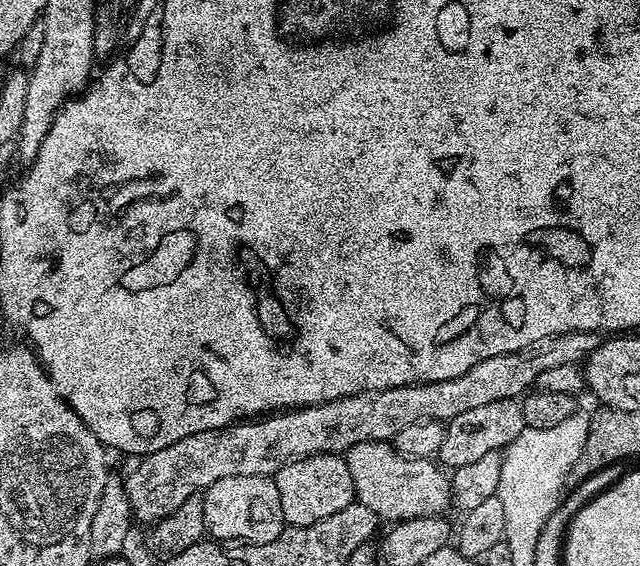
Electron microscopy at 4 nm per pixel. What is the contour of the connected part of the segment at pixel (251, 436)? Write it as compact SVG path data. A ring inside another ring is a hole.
M567 332L547 336L517 352L486 358L478 362L478 366L466 370L466 374L446 382L407 384L381 392L343 396L340 400L325 404L280 410L263 418L249 418L231 424L228 428L190 434L190 438L182 438L174 442L174 446L166 446L166 450L143 457L137 463L140 465L129 476L123 477L133 517L141 525L151 526L157 520L174 514L174 510L178 510L186 498L203 493L205 488L218 482L218 478L275 477L282 466L307 456L323 452L344 454L354 445L367 440L392 442L398 434L402 434L402 430L406 430L406 426L414 426L414 422L447 422L458 418L458 414L466 414L466 410L475 410L490 402L523 397L535 385L542 370L587 361L600 343L602 336L599 332Z

